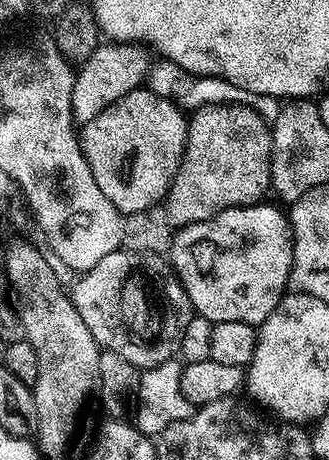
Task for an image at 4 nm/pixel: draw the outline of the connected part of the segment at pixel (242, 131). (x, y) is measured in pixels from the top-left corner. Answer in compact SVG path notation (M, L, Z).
M205 106L199 110L193 111L188 118L188 127L186 134L186 154L182 158L182 164L178 169L176 181L170 186L164 199L166 215L170 217L170 225L175 228L181 228L188 224L196 224L208 220L212 216L216 216L225 210L231 210L234 206L253 206L261 203L262 198L271 189L270 185L270 153L272 152L272 140L270 139L271 127L261 118L256 111L247 106Z

